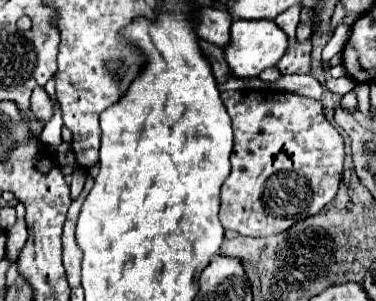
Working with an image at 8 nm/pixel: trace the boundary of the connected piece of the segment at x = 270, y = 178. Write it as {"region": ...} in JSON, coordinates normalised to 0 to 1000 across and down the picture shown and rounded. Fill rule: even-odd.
{"region":[[[723,296],[585,309],[617,395],[617,568],[590,615],[585,741],[654,787],[739,781],[798,728],[856,701],[894,648],[915,475],[856,375],[846,329]]]}

